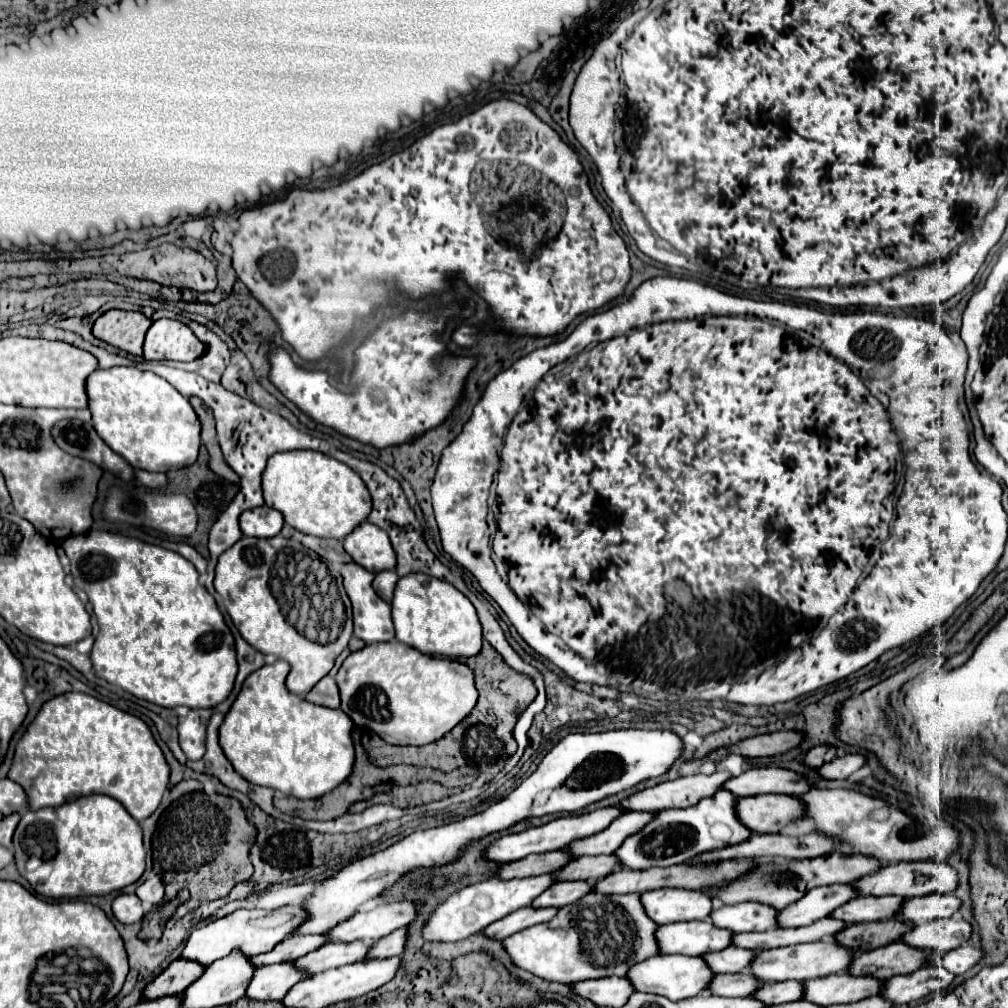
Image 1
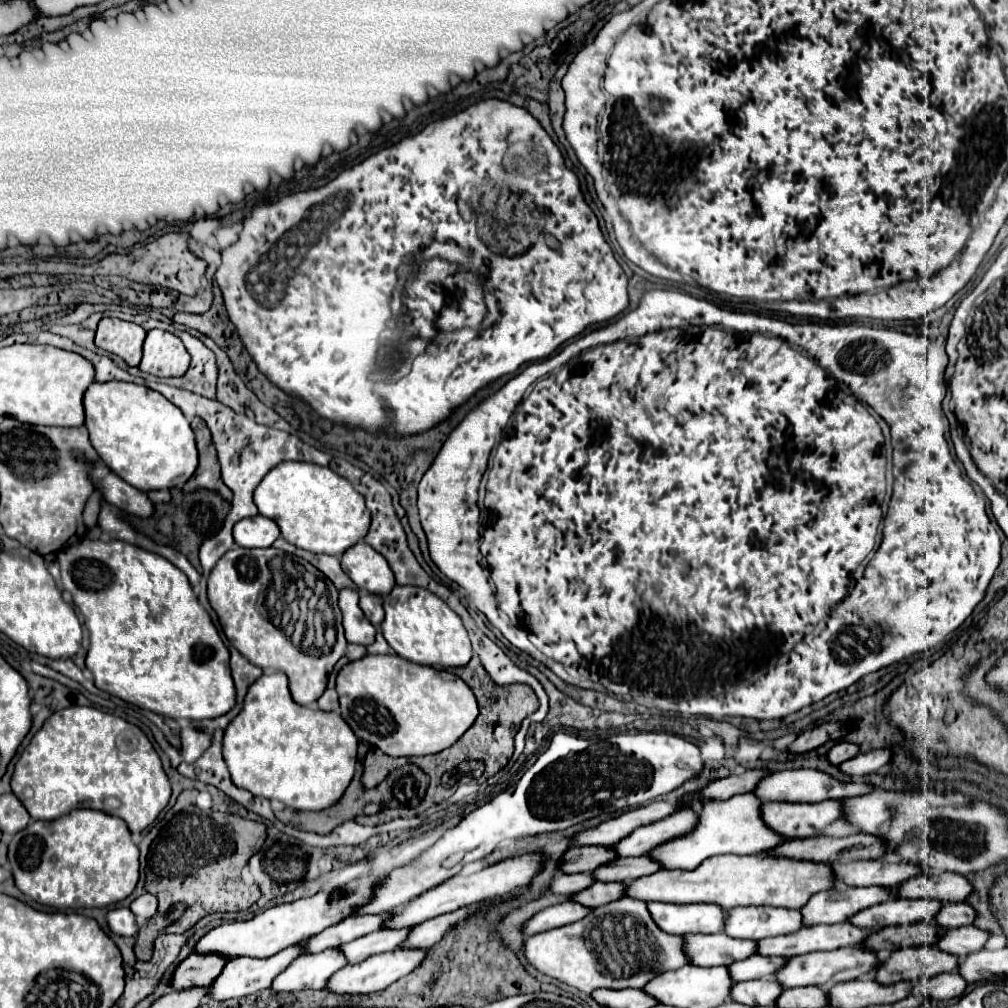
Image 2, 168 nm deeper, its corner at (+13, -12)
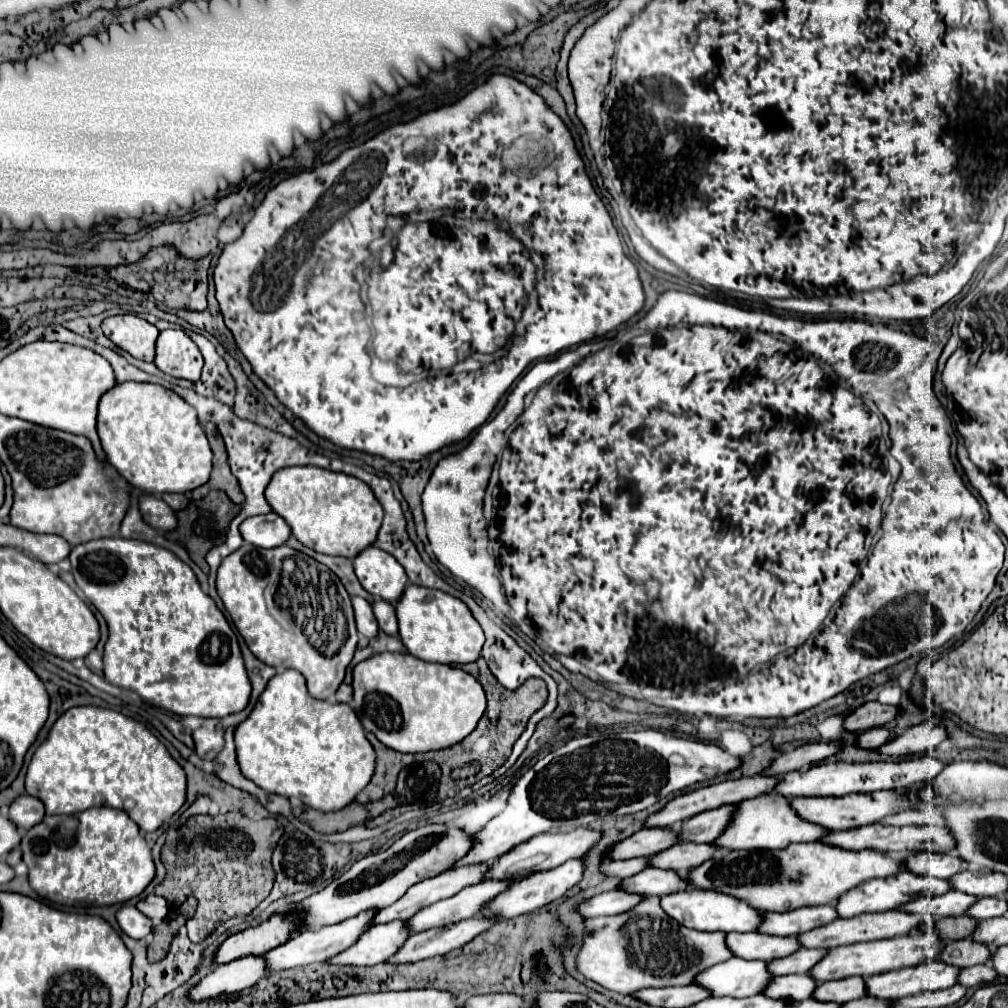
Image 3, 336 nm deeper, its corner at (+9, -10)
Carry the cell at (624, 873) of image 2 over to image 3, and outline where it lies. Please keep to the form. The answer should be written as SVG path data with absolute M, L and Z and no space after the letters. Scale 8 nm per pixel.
M682 842L682 846L672 846L670 850L664 850L662 854L656 854L650 858L650 864L654 868L666 868L666 870L682 870L682 874L698 868L708 858L714 858L714 854L720 848L714 844L694 844L694 842Z

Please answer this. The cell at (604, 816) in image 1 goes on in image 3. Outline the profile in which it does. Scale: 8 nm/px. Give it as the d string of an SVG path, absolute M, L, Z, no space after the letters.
M756 774L756 776L748 776L748 778L738 778L738 780L724 780L720 784L712 784L712 786L704 786L704 788L698 788L694 792L686 792L674 800L670 800L660 812L652 814L648 820L646 820L646 826L678 826L682 822L686 822L688 818L700 814L700 812L706 812L706 810L714 810L718 806L724 806L724 804L738 804L738 802L744 802L748 798L756 798L760 794L768 794L768 792L774 792L778 784L778 778L776 776L766 776L766 774Z

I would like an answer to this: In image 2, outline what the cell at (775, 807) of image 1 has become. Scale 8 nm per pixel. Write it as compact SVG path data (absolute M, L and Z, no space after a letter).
M840 800L818 804L790 804L790 802L764 802L760 806L764 824L778 836L794 840L808 838L824 830L830 822L842 818Z

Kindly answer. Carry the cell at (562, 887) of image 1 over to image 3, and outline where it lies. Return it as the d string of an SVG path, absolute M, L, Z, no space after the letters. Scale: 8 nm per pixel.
M646 868L640 874L626 878L620 888L622 890L634 890L634 894L666 896L666 894L690 888L690 882L686 880L686 876L680 876L676 870Z

